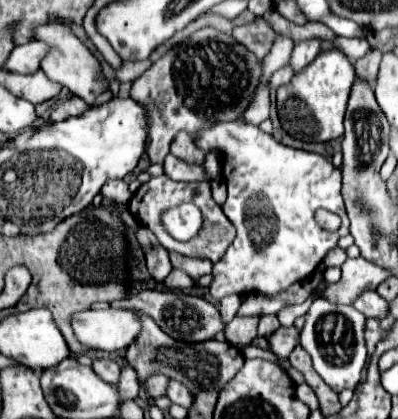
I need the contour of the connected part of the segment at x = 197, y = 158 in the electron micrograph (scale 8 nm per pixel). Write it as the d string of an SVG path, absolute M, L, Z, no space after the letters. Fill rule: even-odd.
M179 132L175 136L171 142L171 154L179 160L185 160L187 164L201 164L205 160L205 152L199 152L199 148L195 148L189 132Z

